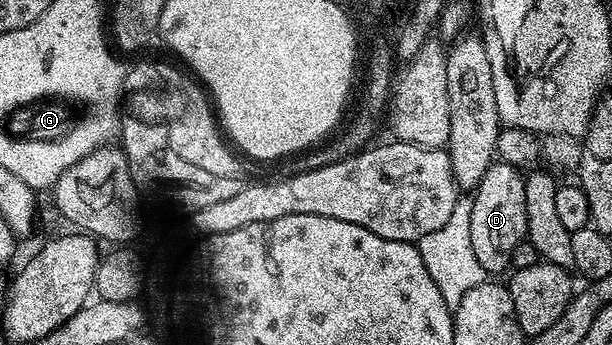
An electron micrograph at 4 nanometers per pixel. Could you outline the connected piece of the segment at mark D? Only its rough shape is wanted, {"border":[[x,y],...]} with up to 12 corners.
{"border":[[495,161],[470,199],[472,250],[502,271],[526,239],[525,178]]}

